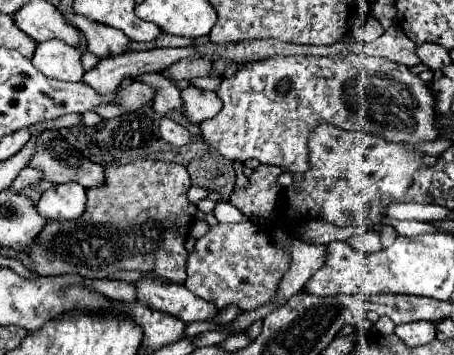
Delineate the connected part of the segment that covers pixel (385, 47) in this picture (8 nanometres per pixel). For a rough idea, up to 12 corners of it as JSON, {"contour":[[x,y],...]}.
{"contour":[[399,27],[349,52],[381,55],[407,67],[419,63],[417,45]]}

